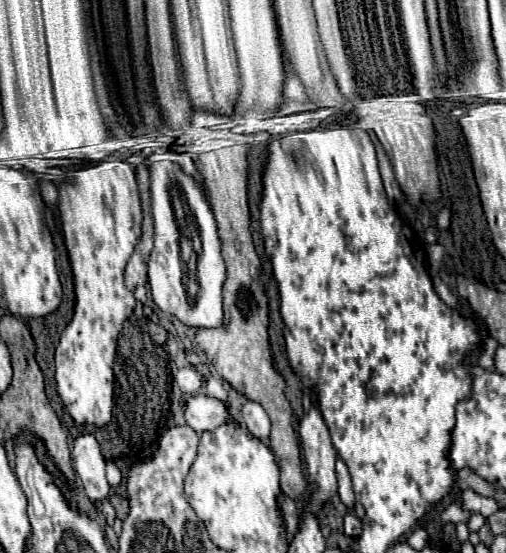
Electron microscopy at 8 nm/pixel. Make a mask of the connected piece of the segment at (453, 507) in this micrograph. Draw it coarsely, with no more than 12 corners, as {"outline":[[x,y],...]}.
{"outline":[[459,503],[451,505],[441,513],[439,521],[459,523],[467,521],[471,513],[461,509]]}

